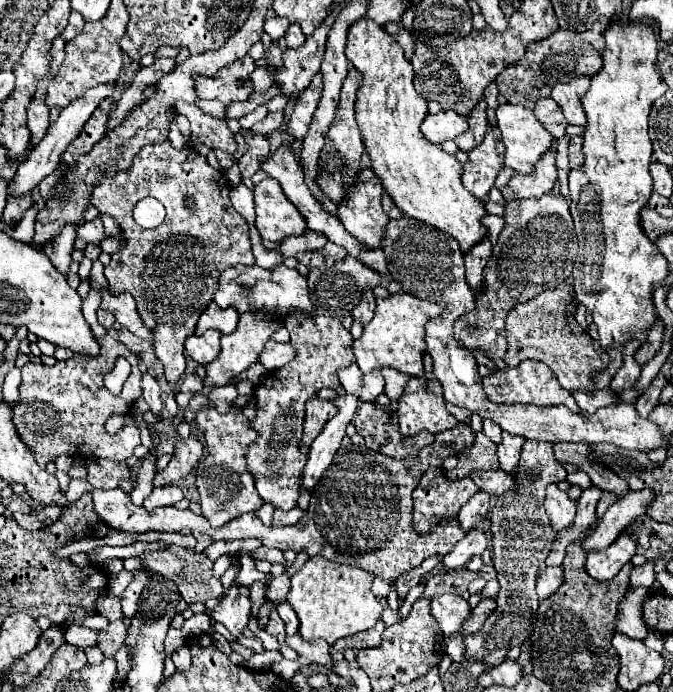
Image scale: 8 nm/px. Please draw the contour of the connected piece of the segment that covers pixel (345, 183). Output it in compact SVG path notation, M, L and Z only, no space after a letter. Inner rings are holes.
M349 69L345 81L343 81L343 89L341 89L341 101L337 105L337 115L333 119L333 125L329 127L329 135L327 135L327 143L321 151L321 159L319 159L319 185L321 189L325 189L323 193L329 195L329 199L333 203L341 203L343 193L347 191L347 187L355 181L359 169L361 169L361 155L365 151L363 147L363 139L361 139L361 131L355 123L355 93L361 85L361 73L357 69Z

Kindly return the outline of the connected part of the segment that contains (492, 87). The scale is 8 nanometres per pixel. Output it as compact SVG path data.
M491 81L489 85L487 85L487 89L485 89L485 99L487 99L487 105L489 105L489 111L487 111L487 117L489 117L489 123L493 123L495 125L495 109L497 109L497 95L499 95L499 91L497 91L497 83L495 81Z

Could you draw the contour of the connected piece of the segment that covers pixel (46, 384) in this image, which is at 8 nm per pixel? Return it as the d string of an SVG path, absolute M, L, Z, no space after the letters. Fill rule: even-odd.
M109 335L97 341L101 345L101 353L97 357L81 357L75 353L71 359L57 361L53 367L29 363L21 369L23 381L19 385L19 401L11 405L13 423L17 435L31 449L41 469L47 469L47 463L59 455L71 455L75 459L111 459L115 463L123 463L133 457L133 449L141 443L135 425L125 425L115 435L105 431L105 421L113 415L129 415L135 399L141 395L137 355ZM117 357L125 357L131 363L131 375L127 377L123 391L113 395L103 387L103 375L113 369Z

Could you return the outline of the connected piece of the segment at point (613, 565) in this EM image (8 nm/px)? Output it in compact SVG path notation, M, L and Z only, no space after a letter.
M621 533L621 537L617 537L617 541L613 541L613 545L607 549L587 553L587 573L597 581L613 579L619 569L635 555L635 549L637 543L629 535Z

